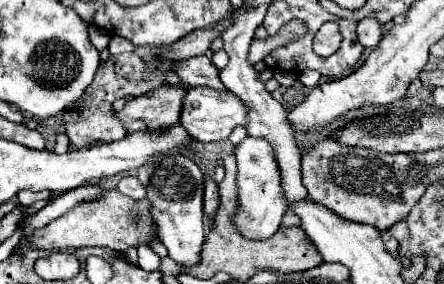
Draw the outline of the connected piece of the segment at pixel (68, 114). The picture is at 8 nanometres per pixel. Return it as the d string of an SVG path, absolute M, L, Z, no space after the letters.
M125 52L119 56L111 56L103 66L99 66L93 84L89 86L89 90L85 90L85 94L73 104L69 106L69 110L65 110L63 118L65 118L65 130L67 136L71 140L71 144L75 148L89 148L93 144L99 142L115 142L125 138L125 128L121 126L121 122L117 118L113 118L113 110L111 104L117 98L125 98L125 96L141 96L149 90L155 90L159 86L163 86L167 80L155 72L149 70L147 64L135 54L135 52Z

